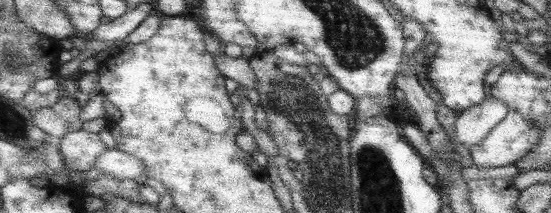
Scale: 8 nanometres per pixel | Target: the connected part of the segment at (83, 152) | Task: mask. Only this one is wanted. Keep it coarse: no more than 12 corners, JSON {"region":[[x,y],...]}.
{"region":[[97,132],[64,135],[57,149],[66,169],[65,185],[71,172],[89,171],[106,148]]}

